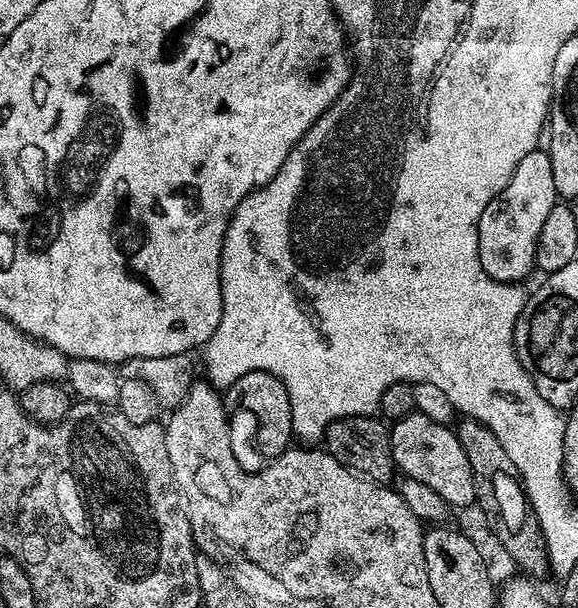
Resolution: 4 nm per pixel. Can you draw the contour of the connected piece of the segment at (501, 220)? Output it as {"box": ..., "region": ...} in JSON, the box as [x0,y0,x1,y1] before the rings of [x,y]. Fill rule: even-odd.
{"box":[477,149,556,285],"region":[[[543,149],[525,153],[517,169],[513,169],[513,177],[509,177],[499,196],[487,204],[477,225],[481,269],[485,269],[493,281],[519,285],[530,271],[536,270],[537,237],[545,217],[549,217],[549,209],[553,209],[556,202],[550,154]]]}

